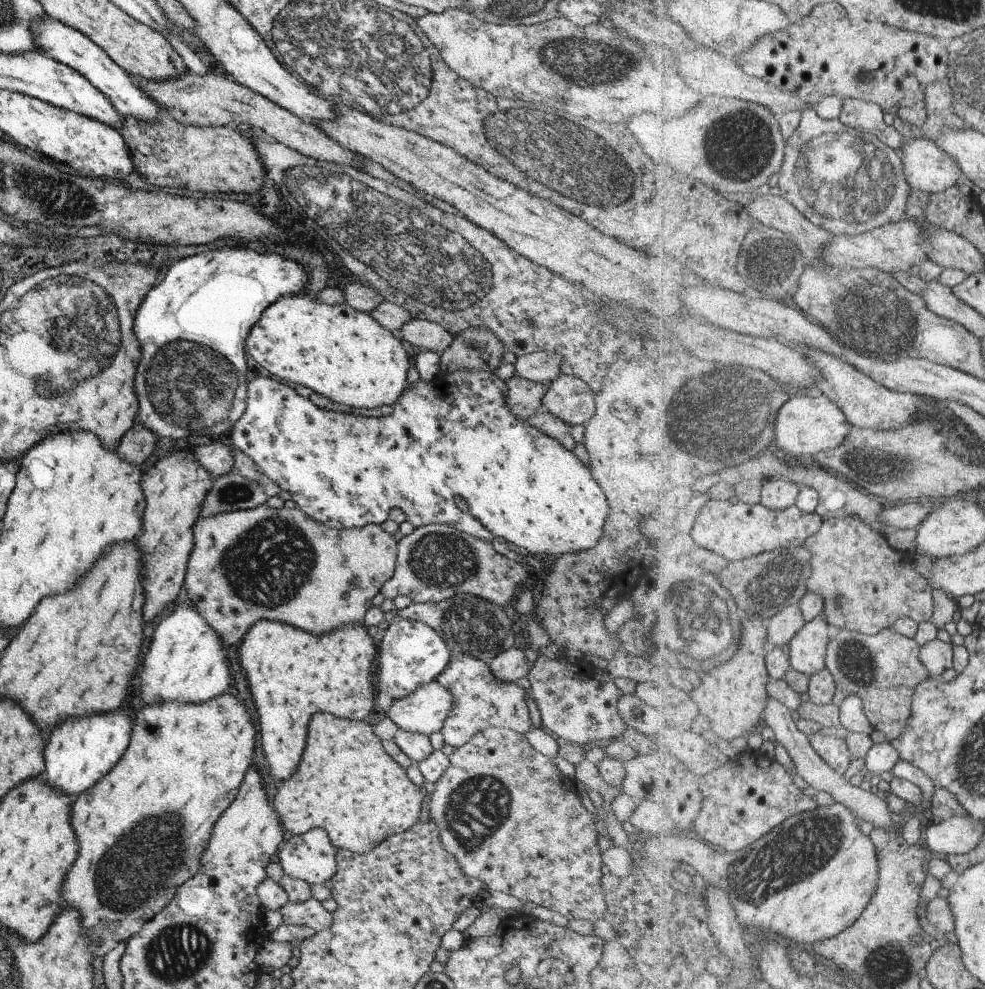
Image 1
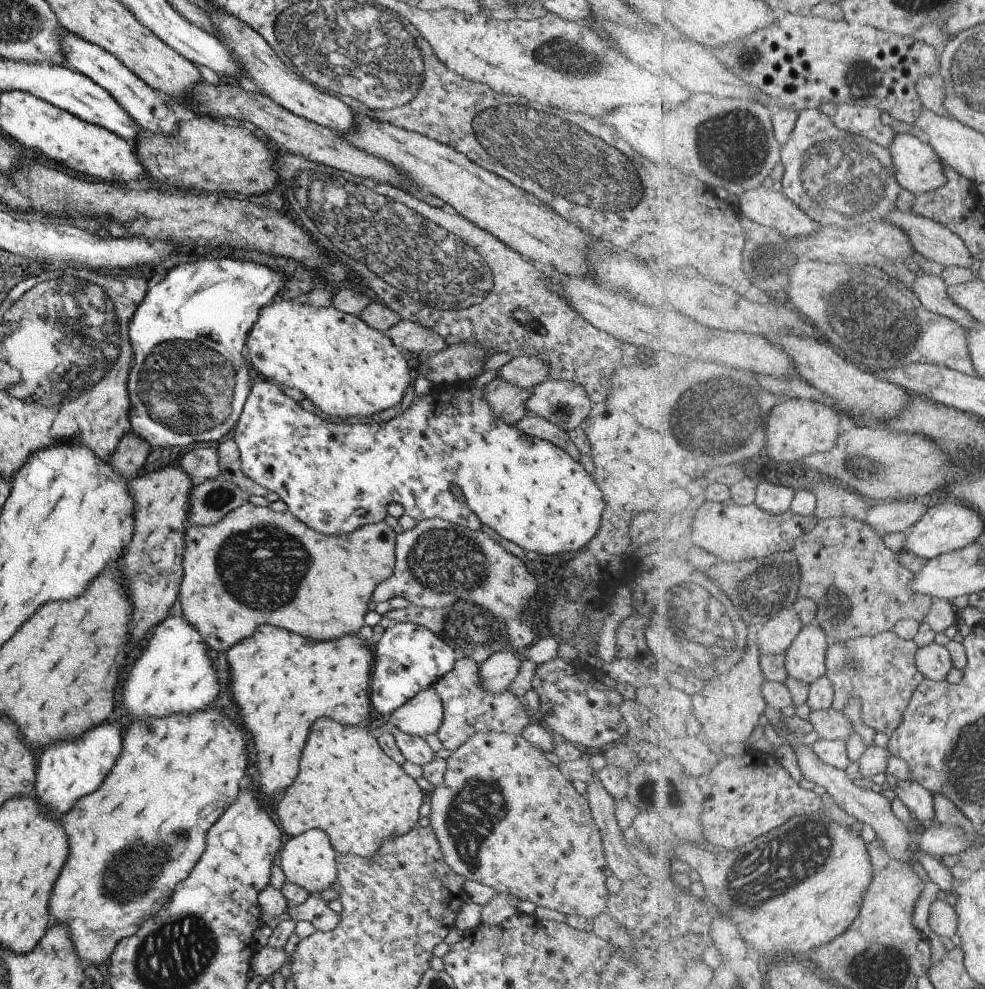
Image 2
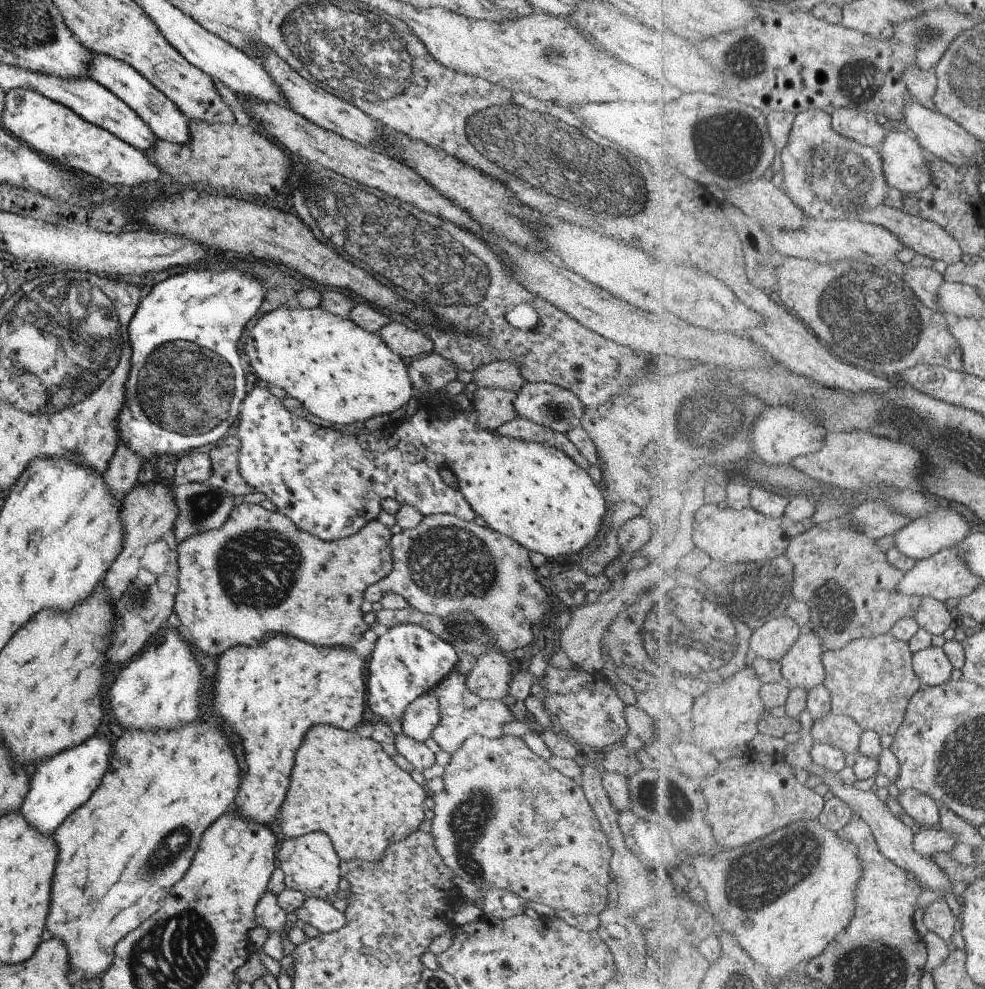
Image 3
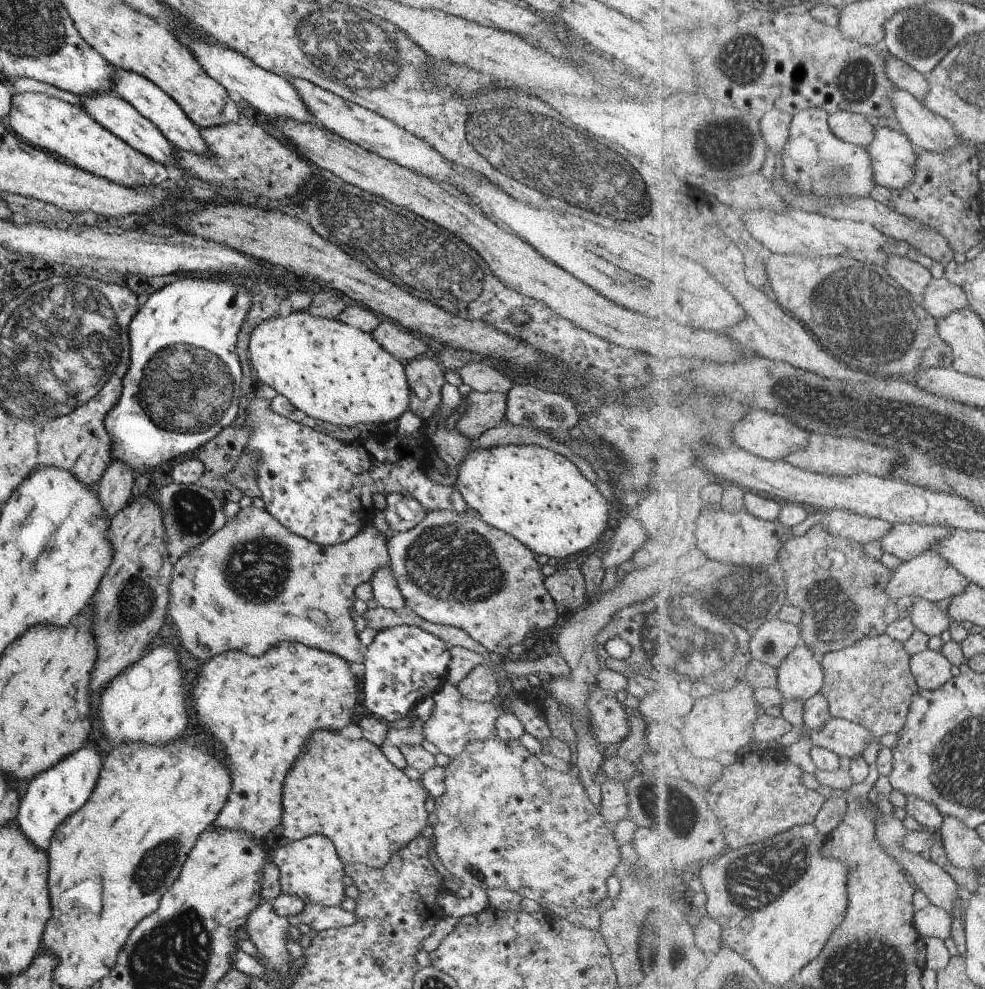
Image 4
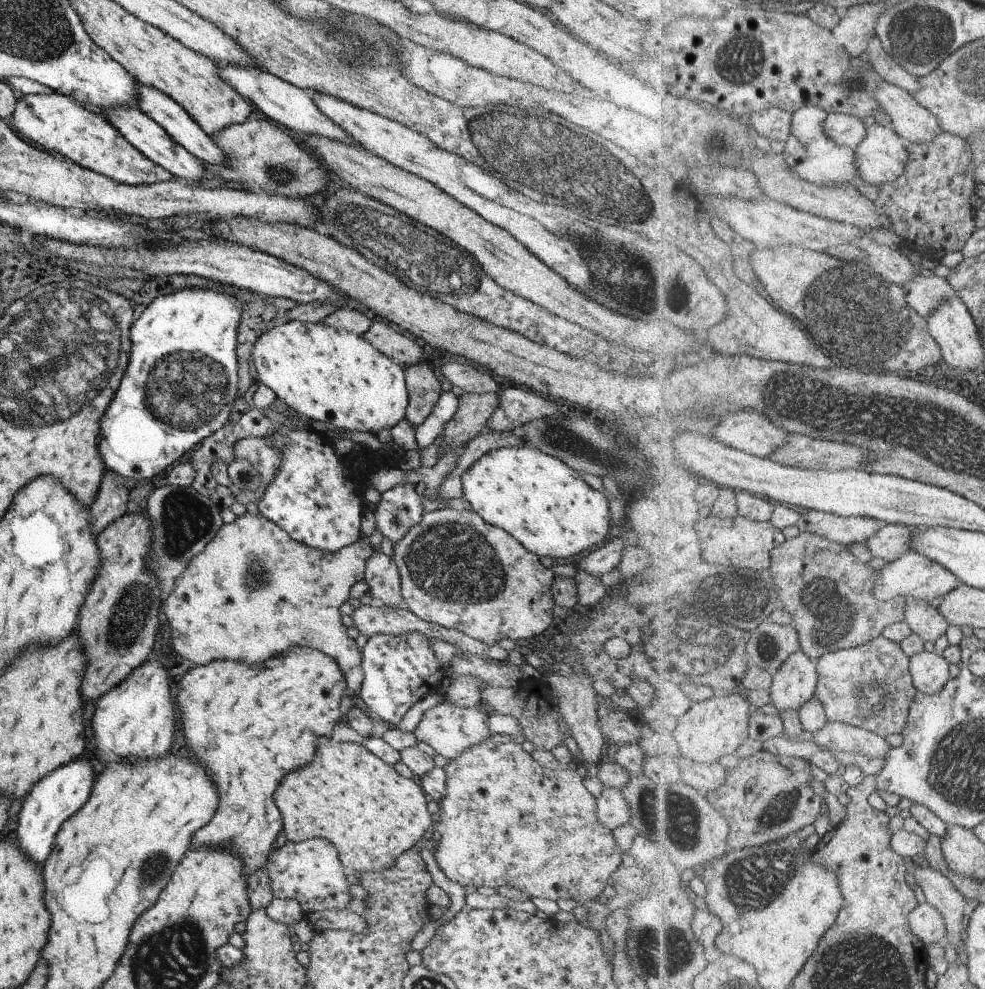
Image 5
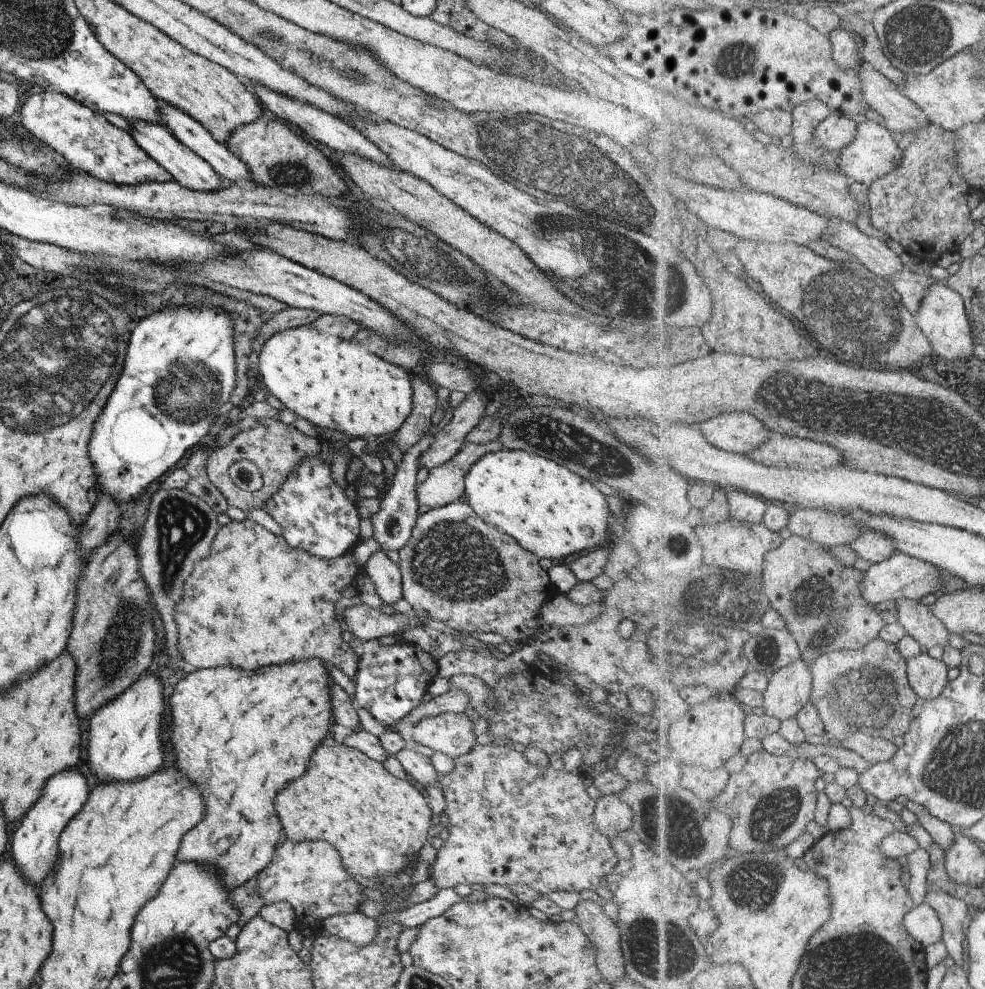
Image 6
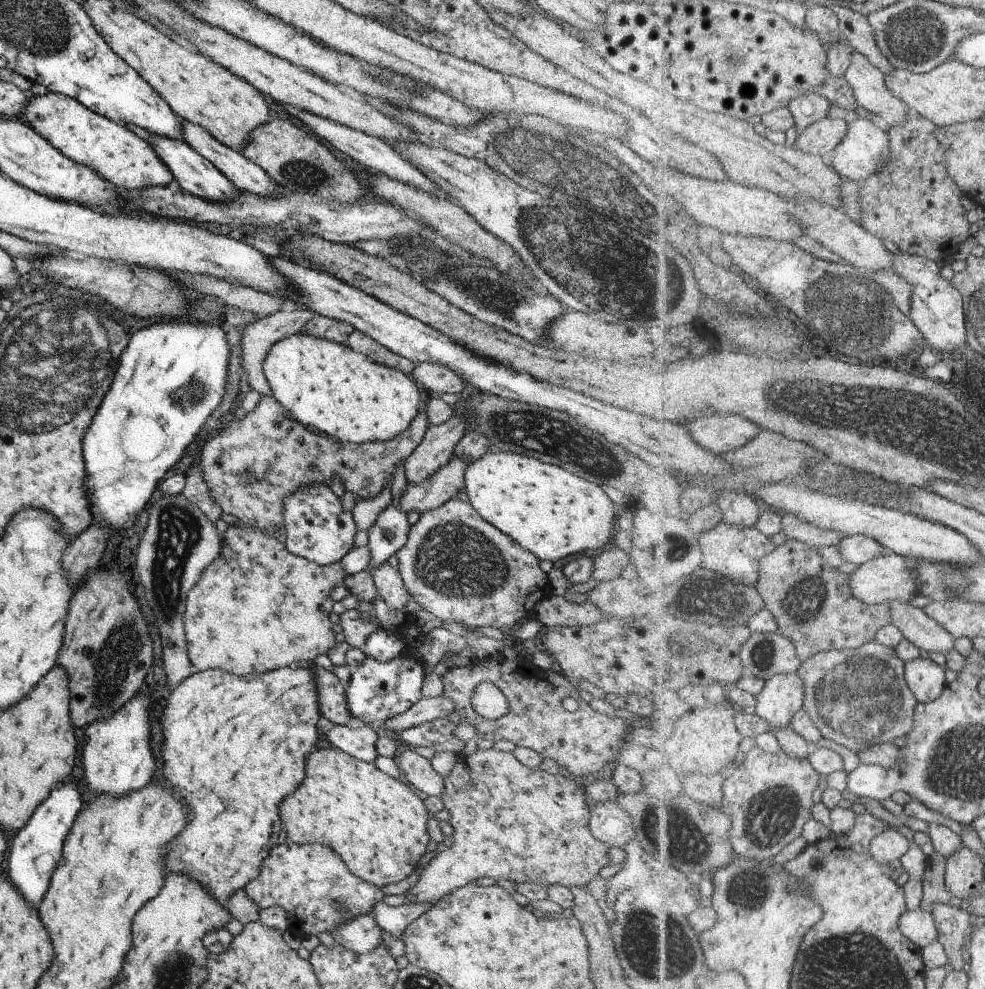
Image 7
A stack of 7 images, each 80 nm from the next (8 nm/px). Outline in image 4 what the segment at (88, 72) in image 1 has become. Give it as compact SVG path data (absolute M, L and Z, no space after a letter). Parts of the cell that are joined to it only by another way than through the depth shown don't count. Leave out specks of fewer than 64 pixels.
M113 67L113 94L133 106L133 109L137 110L143 118L147 118L165 136L165 140L175 146L175 149L193 154L205 154L207 144L201 138L201 132L198 127L193 125L193 122L187 118L185 112L182 112L181 108L165 92L162 92L149 80L137 76L133 72Z

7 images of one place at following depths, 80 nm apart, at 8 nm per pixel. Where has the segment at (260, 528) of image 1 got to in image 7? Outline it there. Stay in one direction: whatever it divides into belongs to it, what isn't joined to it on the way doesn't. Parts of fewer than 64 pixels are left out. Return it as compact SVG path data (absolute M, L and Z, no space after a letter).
M229 525L223 532L223 538L220 538L220 548L217 552L217 557L201 574L199 582L187 592L185 600L185 612L183 612L183 631L185 636L185 650L194 672L205 670L223 670L227 674L233 674L233 676L246 676L255 674L265 674L265 672L271 672L271 670L277 670L283 667L297 666L298 662L312 662L316 656L321 654L326 655L329 652L329 648L333 648L335 644L335 632L336 628L332 627L329 622L329 613L332 610L332 600L329 598L331 590L341 585L341 580L345 578L346 574L341 568L339 562L335 564L329 564L329 566L319 566L315 562L307 561L305 558L299 556L293 556L289 554L283 547L281 542L278 542L273 535L267 536L265 532L257 530L257 528L251 528L251 526L235 526Z

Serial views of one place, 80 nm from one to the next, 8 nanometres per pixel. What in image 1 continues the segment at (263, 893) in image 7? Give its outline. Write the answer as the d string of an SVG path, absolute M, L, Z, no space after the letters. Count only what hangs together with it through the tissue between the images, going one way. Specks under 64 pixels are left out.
M313 827L299 836L286 836L282 848L274 859L281 865L282 872L294 879L302 880L308 885L323 884L335 874L336 860L334 846L330 843L327 833L321 827Z

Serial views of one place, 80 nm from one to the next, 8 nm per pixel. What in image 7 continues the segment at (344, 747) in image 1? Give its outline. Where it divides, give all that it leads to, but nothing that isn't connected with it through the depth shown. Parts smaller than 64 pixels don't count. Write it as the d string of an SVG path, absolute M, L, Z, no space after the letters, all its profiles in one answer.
M337 748L316 749L316 751L309 754L309 757L304 762L304 776L302 782L295 792L281 800L281 804L279 804L279 817L285 827L285 834L290 842L297 845L317 843L321 844L321 846L327 846L327 848L333 850L333 852L339 856L339 859L343 862L346 870L349 870L350 874L353 874L356 878L361 878L364 882L373 884L377 888L388 884L395 884L410 876L417 866L419 866L419 859L426 852L425 847L429 841L425 827L429 818L429 812L423 804L422 795L417 793L400 778L390 778L387 774L383 774L383 772L375 768L373 763L355 760L355 758L349 756L349 754L345 754L345 752L341 752L341 750Z

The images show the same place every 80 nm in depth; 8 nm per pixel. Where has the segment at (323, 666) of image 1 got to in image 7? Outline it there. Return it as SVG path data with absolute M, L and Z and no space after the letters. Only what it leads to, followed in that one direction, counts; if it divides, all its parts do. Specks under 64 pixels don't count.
M292 666L271 670L265 674L246 676L233 676L223 670L197 671L171 690L167 704L162 710L163 750L161 750L161 758L165 762L163 764L163 780L169 782L171 788L175 788L175 798L183 798L183 802L191 808L191 814L193 814L193 818L189 818L189 826L185 826L185 830L181 830L181 834L177 834L177 838L173 838L173 842L169 844L171 850L165 856L165 870L169 870L169 874L185 874L185 878L195 880L211 894L211 898L215 898L219 902L219 906L223 906L237 890L244 889L251 879L259 875L261 862L265 860L269 850L276 846L277 838L279 838L278 831L281 826L279 804L283 798L287 798L289 794L295 792L302 782L305 753L314 750L315 742L320 737L316 723L321 716L317 712L315 682L313 682L313 674L310 670L311 667L305 669Z

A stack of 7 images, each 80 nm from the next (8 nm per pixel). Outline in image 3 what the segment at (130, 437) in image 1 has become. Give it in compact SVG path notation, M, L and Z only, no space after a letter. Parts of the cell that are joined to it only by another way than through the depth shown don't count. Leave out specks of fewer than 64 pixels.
M123 442L116 445L107 469L102 474L103 482L115 502L121 503L123 496L135 486L143 459L131 452Z

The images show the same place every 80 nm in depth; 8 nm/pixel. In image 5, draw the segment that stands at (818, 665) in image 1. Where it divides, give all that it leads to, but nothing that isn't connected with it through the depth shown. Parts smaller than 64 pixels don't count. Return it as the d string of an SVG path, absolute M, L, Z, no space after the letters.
M799 651L774 675L769 696L779 715L787 710L800 710L816 697L819 685L816 664L816 660Z

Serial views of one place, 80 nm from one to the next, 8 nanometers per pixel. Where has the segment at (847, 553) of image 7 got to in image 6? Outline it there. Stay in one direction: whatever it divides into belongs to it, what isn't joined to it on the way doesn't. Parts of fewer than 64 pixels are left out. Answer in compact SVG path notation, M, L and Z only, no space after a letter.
M866 531L853 542L857 557L869 563L879 563L891 558L897 551L895 543L883 532Z

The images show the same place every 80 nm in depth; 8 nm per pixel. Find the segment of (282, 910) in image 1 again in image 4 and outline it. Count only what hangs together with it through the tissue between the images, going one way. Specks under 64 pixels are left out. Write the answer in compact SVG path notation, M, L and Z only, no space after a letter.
M304 904L303 910L297 916L297 923L302 923L317 932L322 932L350 926L357 922L357 919L358 916L355 913L341 910L338 906L323 907L317 906L317 904Z

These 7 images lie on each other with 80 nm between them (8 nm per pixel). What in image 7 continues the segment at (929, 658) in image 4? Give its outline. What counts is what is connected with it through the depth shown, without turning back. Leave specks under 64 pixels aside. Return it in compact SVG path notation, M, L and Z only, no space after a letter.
M917 658L906 664L904 677L918 703L935 702L943 695L948 686L945 671L928 658Z

